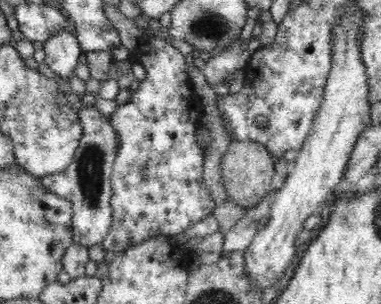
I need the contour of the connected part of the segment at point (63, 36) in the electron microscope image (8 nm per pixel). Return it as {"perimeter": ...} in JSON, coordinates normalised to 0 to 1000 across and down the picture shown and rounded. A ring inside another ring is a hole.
{"perimeter":[[[147,95],[118,135],[118,204],[136,240],[181,266],[205,214],[205,188],[215,181],[213,148],[181,102]]]}

